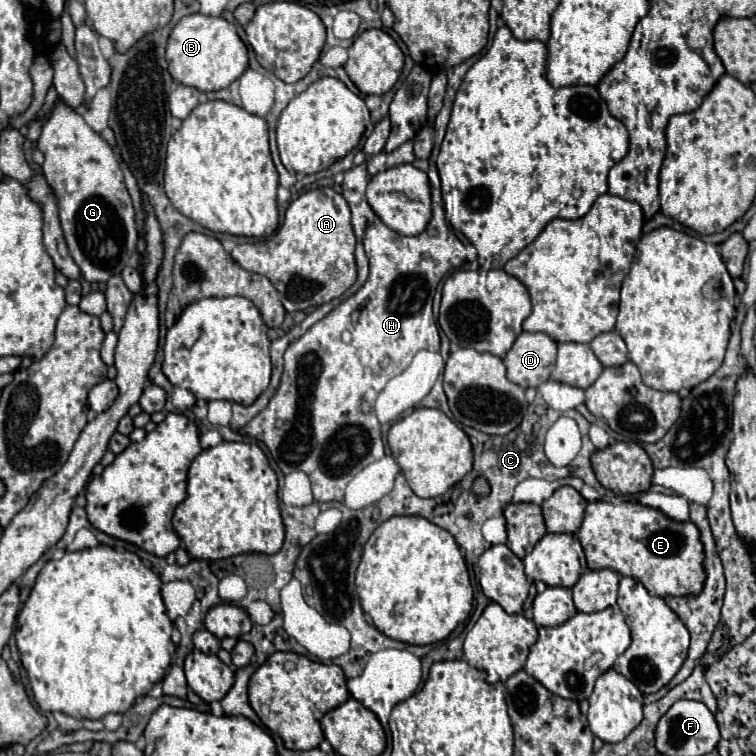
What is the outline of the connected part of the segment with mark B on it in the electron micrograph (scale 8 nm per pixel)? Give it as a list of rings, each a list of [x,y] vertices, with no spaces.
[[[201,13],[185,15],[171,31],[167,43],[167,63],[171,77],[181,85],[191,85],[199,91],[217,91],[229,87],[247,69],[247,47],[237,35],[233,23],[223,17],[207,17]]]

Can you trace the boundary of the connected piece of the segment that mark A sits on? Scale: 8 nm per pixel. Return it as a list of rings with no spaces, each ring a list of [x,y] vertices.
[[[331,187],[311,189],[303,195],[299,195],[295,201],[291,201],[283,225],[277,233],[273,233],[265,241],[255,241],[237,245],[231,251],[231,257],[235,263],[239,263],[243,269],[251,273],[265,275],[273,287],[279,291],[283,307],[293,311],[307,311],[309,307],[317,307],[323,303],[329,303],[335,297],[341,297],[357,279],[357,267],[355,267],[355,235],[351,227],[351,211],[347,201],[341,197],[341,193],[333,191]]]

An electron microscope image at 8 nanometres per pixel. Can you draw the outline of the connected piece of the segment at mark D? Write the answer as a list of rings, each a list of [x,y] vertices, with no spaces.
[[[523,331],[503,361],[507,367],[507,377],[527,389],[549,381],[555,367],[555,357],[557,343],[549,335]]]

